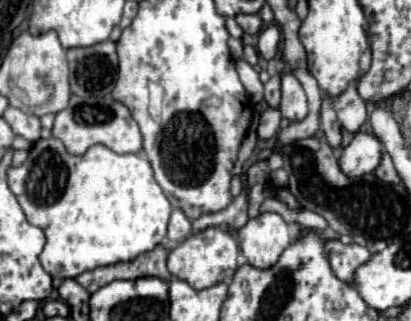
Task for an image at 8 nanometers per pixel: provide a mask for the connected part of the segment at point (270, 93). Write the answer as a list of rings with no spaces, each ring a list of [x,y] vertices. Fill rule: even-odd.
[[[282,72],[274,74],[274,76],[264,84],[264,98],[266,98],[268,106],[278,106],[278,104],[280,104],[280,80],[282,80]]]

